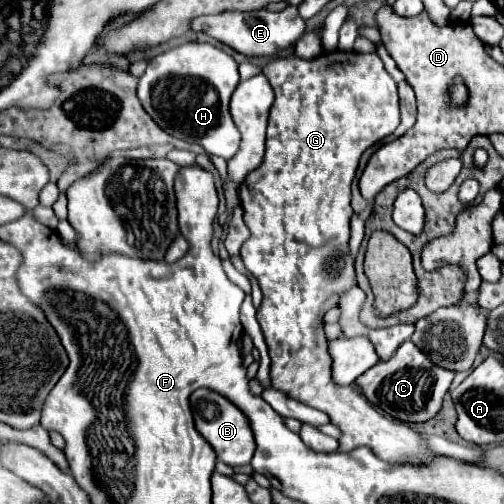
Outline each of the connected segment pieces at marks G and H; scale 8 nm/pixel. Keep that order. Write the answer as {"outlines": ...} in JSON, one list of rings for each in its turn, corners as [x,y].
{"outlines":[[[[328,52],[328,54],[322,54],[314,60],[300,60],[296,58],[294,54],[286,56],[286,58],[278,58],[278,60],[272,60],[268,62],[264,68],[262,68],[262,74],[268,78],[276,98],[274,98],[274,104],[270,108],[270,118],[268,118],[268,134],[266,134],[266,154],[264,154],[264,160],[262,164],[250,172],[244,180],[244,184],[240,184],[238,192],[240,192],[240,200],[242,200],[242,208],[244,208],[244,222],[250,230],[250,238],[242,244],[240,248],[240,256],[244,260],[244,266],[258,278],[258,284],[262,288],[262,304],[256,312],[256,318],[258,318],[258,324],[262,328],[262,334],[264,334],[264,340],[268,344],[268,354],[272,358],[272,364],[270,364],[270,378],[272,378],[272,386],[280,392],[284,392],[286,396],[306,404],[306,406],[312,406],[312,408],[318,408],[322,412],[326,412],[332,422],[342,430],[342,438],[340,438],[340,446],[338,450],[354,450],[358,446],[370,446],[370,450],[374,450],[374,454],[378,454],[378,458],[384,458],[388,462],[424,462],[428,456],[432,456],[432,452],[426,448],[426,444],[418,438],[418,434],[410,428],[409,423],[402,422],[396,418],[390,418],[388,414],[384,414],[382,410],[378,410],[378,406],[370,404],[354,386],[336,386],[334,380],[332,380],[332,374],[330,374],[330,356],[328,356],[328,340],[324,336],[324,330],[322,330],[322,316],[324,312],[334,306],[334,302],[342,296],[342,292],[346,292],[350,286],[356,284],[356,276],[354,276],[354,258],[348,254],[348,238],[350,238],[350,218],[352,218],[352,208],[350,208],[350,184],[354,180],[354,174],[356,174],[356,168],[358,168],[358,160],[362,156],[362,152],[366,148],[370,148],[372,144],[376,144],[378,140],[382,140],[384,136],[392,134],[398,124],[400,124],[400,108],[398,108],[398,90],[396,90],[396,82],[392,80],[392,76],[384,70],[384,64],[382,60],[378,58],[376,52],[372,54],[358,54],[358,52]]],[[[186,42],[180,46],[170,48],[164,54],[158,54],[148,60],[148,68],[144,76],[138,82],[138,98],[144,106],[144,110],[152,116],[152,120],[166,130],[168,134],[182,138],[186,142],[200,144],[208,154],[220,156],[224,160],[230,160],[236,156],[240,148],[240,132],[230,116],[230,96],[234,88],[238,86],[240,76],[238,76],[238,64],[236,60],[226,54],[222,48],[212,46],[208,42]]]]}

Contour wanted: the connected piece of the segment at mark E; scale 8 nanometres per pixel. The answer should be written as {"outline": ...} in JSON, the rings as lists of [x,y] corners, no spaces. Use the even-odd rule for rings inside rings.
{"outline":[[[288,6],[280,12],[252,10],[252,12],[226,12],[226,14],[198,16],[190,22],[190,26],[192,30],[204,32],[246,56],[274,56],[280,50],[292,48],[298,40],[306,36],[306,22],[298,16],[298,10],[294,6]]]}

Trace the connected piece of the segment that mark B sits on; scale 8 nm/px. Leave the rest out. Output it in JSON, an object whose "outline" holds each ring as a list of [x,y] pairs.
{"outline":[[[200,388],[200,390],[192,392],[190,408],[192,408],[196,430],[214,448],[216,460],[220,460],[228,466],[246,466],[246,464],[250,464],[256,444],[254,444],[254,434],[250,430],[250,424],[248,424],[248,420],[242,412],[238,412],[220,394],[216,394],[212,390],[206,390],[206,388]]]}

